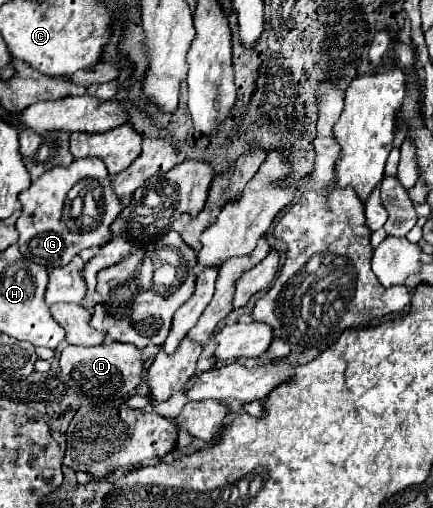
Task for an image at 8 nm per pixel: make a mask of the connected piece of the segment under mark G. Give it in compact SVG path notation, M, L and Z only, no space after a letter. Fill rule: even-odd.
M79 158L73 160L71 166L57 166L41 174L23 194L19 194L19 202L23 204L21 216L17 220L17 232L19 232L19 250L29 262L37 262L41 266L63 266L67 264L75 254L79 254L83 248L101 246L109 242L111 232L109 224L117 218L121 212L121 202L111 190L111 180L105 164L99 158ZM79 180L95 180L99 184L99 196L97 196L97 208L99 208L99 222L93 230L87 232L73 232L67 228L67 224L61 220L61 212L67 200L69 188L73 188Z

